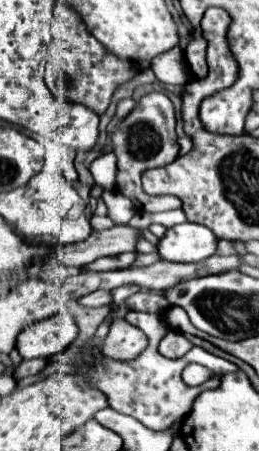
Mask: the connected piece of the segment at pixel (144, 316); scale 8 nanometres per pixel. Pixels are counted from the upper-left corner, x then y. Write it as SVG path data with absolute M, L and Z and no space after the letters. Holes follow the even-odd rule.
M129 311L125 316L125 320L129 321L131 325L139 327L149 339L149 347L133 361L113 361L113 359L105 359L101 365L91 365L87 369L87 373L83 373L85 377L91 377L91 381L95 381L95 387L105 393L109 407L113 407L119 413L127 413L131 417L135 417L137 421L141 421L147 429L153 431L163 431L169 429L177 419L181 419L183 415L187 415L191 411L191 403L197 397L197 393L205 391L205 389L215 389L221 383L221 377L225 373L237 371L239 367L233 365L231 361L225 361L221 357L215 357L211 353L207 353L201 347L193 347L189 351L189 355L185 355L183 359L167 359L163 357L157 347L159 341L165 337L167 333L167 325L163 325L163 319L157 313L135 313ZM189 363L199 363L203 367L207 367L213 377L197 387L189 387L183 383L181 379L181 371L189 365ZM131 407L135 409L135 413L131 413Z

